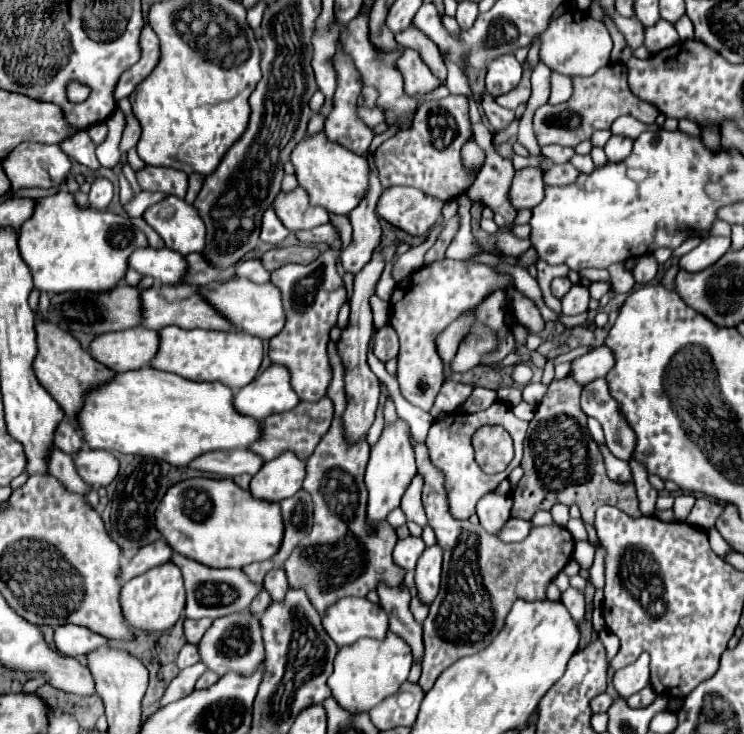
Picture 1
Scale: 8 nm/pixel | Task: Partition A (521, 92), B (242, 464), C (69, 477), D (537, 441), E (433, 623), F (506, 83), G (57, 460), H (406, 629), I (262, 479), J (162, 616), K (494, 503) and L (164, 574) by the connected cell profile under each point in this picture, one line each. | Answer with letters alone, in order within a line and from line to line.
A
B
C G
D
E
F
H
I
J L
K

